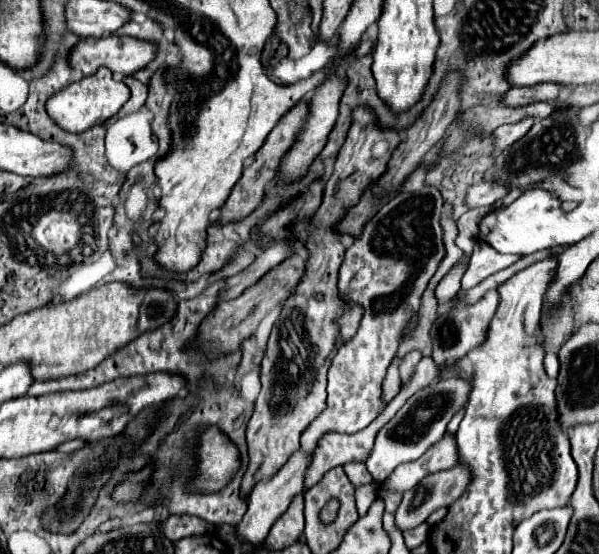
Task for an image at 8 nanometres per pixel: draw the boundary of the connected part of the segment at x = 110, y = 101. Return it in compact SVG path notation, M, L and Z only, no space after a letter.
M99 67L97 73L83 77L81 81L71 83L65 89L53 93L45 103L45 111L49 113L49 117L53 117L53 121L57 121L61 129L71 133L81 133L93 125L105 123L127 103L127 99L129 99L127 85L115 79L107 67Z

